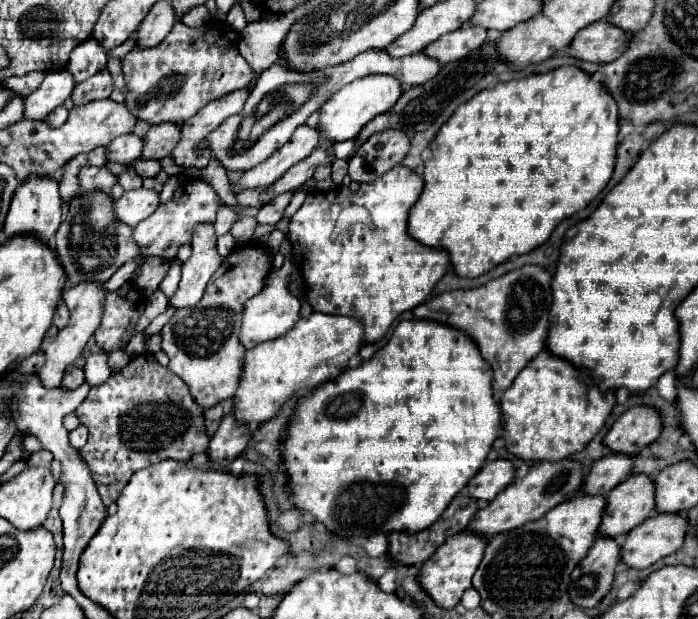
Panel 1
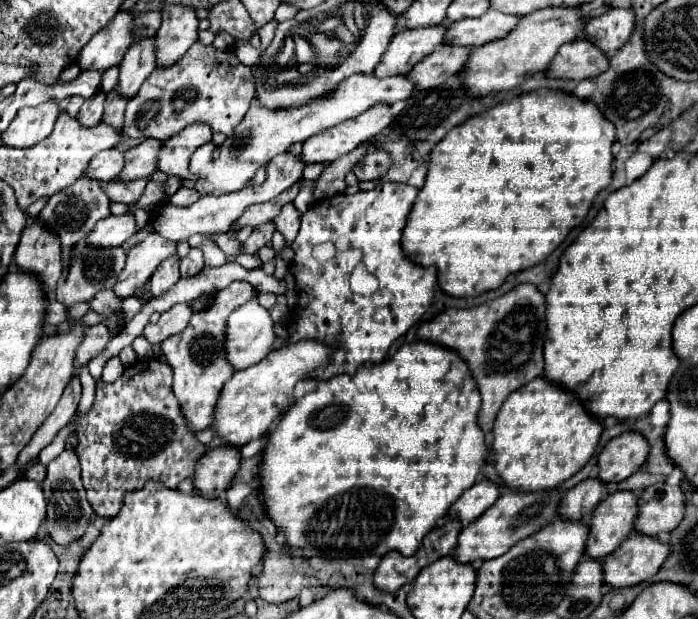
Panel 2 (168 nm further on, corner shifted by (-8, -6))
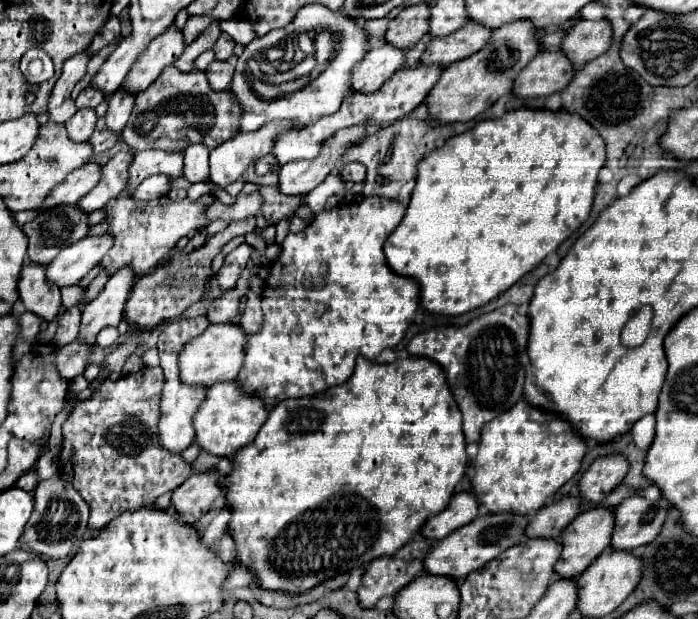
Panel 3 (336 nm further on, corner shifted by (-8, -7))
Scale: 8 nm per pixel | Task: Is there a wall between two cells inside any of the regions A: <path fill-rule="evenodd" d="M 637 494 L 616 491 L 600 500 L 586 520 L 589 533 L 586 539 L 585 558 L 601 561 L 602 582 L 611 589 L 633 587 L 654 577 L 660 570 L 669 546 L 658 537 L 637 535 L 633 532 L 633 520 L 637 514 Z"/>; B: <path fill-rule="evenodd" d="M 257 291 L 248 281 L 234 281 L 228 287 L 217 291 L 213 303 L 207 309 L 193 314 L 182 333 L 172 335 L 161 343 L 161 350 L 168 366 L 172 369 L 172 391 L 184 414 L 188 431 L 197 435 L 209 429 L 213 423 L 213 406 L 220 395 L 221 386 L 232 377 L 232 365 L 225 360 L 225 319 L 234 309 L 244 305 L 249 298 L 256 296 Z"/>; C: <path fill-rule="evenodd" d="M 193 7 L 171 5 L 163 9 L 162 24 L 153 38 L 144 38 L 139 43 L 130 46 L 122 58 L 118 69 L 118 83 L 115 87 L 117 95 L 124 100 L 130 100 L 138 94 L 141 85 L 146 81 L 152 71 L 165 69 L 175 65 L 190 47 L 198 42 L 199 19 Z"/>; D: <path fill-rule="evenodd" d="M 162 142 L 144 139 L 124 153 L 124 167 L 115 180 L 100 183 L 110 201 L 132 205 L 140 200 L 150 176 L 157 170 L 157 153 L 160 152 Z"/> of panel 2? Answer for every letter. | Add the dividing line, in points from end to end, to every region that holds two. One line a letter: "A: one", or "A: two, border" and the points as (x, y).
A: two, border (632, 532), (616, 547), (600, 560)
B: one
C: two, border (154, 37), (152, 49), (155, 55), (154, 62), (157, 67)
D: two, border (149, 178), (145, 177), (129, 181), (115, 180)

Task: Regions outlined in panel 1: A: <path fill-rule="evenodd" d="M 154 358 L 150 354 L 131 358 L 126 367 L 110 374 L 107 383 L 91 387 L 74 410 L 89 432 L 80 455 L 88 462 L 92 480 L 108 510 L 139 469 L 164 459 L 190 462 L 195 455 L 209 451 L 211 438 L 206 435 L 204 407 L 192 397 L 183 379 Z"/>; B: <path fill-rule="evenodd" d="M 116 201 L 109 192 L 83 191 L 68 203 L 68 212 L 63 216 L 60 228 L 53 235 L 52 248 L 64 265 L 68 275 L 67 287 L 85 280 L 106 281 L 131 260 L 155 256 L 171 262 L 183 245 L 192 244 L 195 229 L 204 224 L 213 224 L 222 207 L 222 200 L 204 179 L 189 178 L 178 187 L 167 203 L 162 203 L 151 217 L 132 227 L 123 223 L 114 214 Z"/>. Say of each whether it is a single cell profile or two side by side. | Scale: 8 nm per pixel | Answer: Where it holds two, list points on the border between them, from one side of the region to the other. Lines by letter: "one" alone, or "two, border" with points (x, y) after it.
A: one
B: two, border (135, 227), (132, 233), (133, 239), (139, 246), (142, 256)

